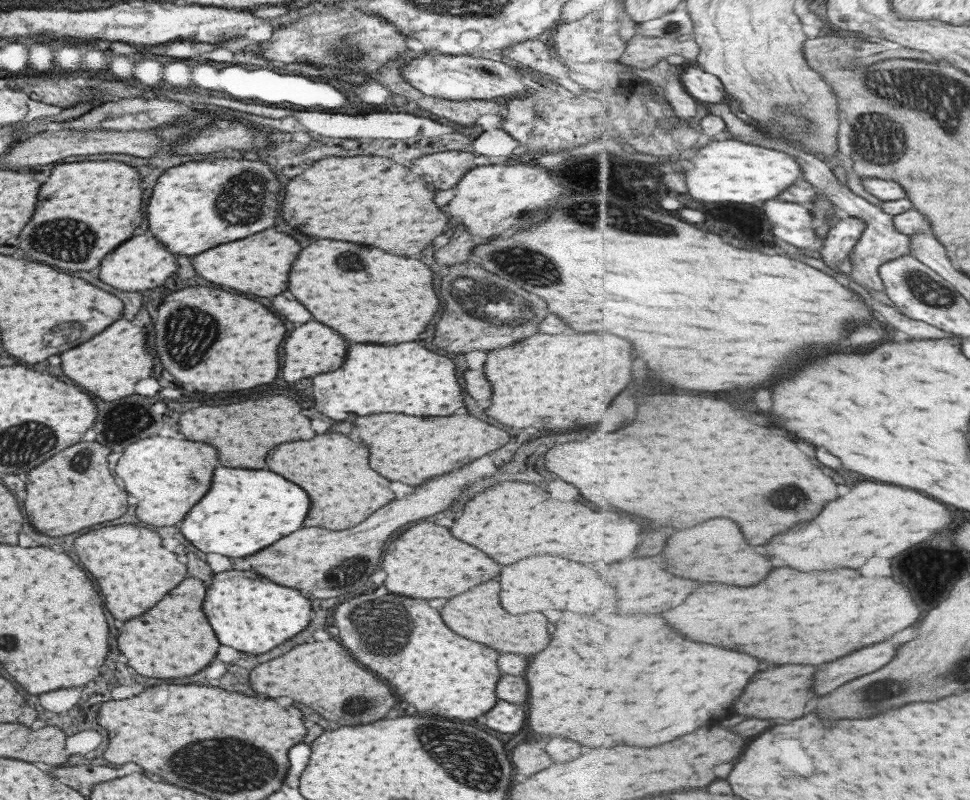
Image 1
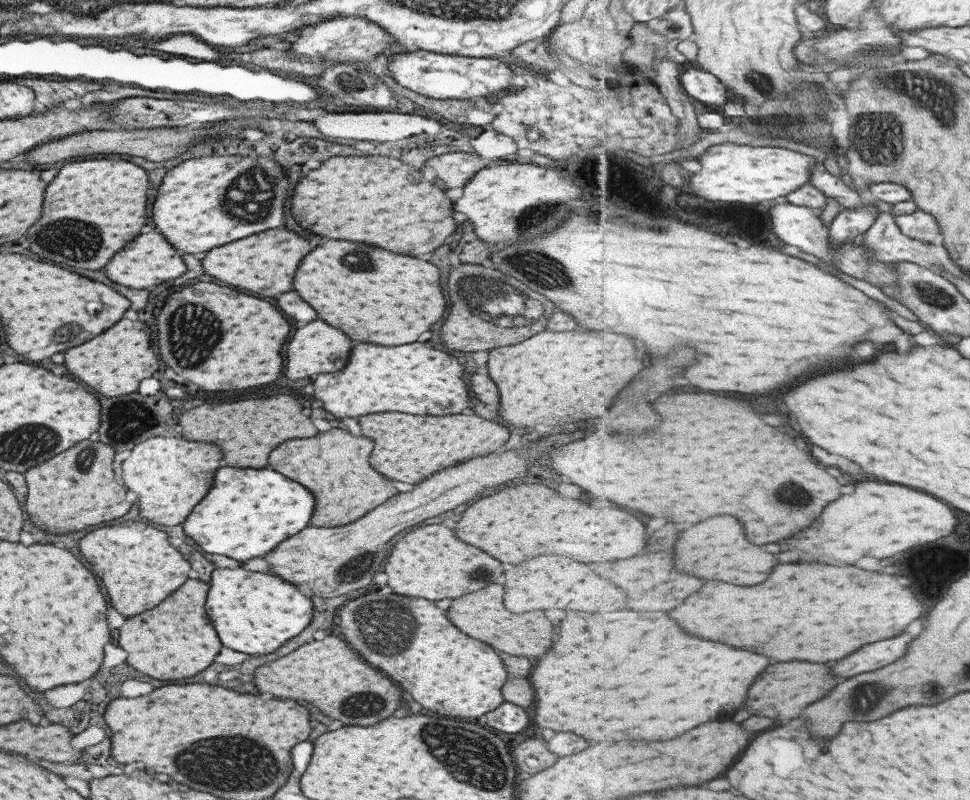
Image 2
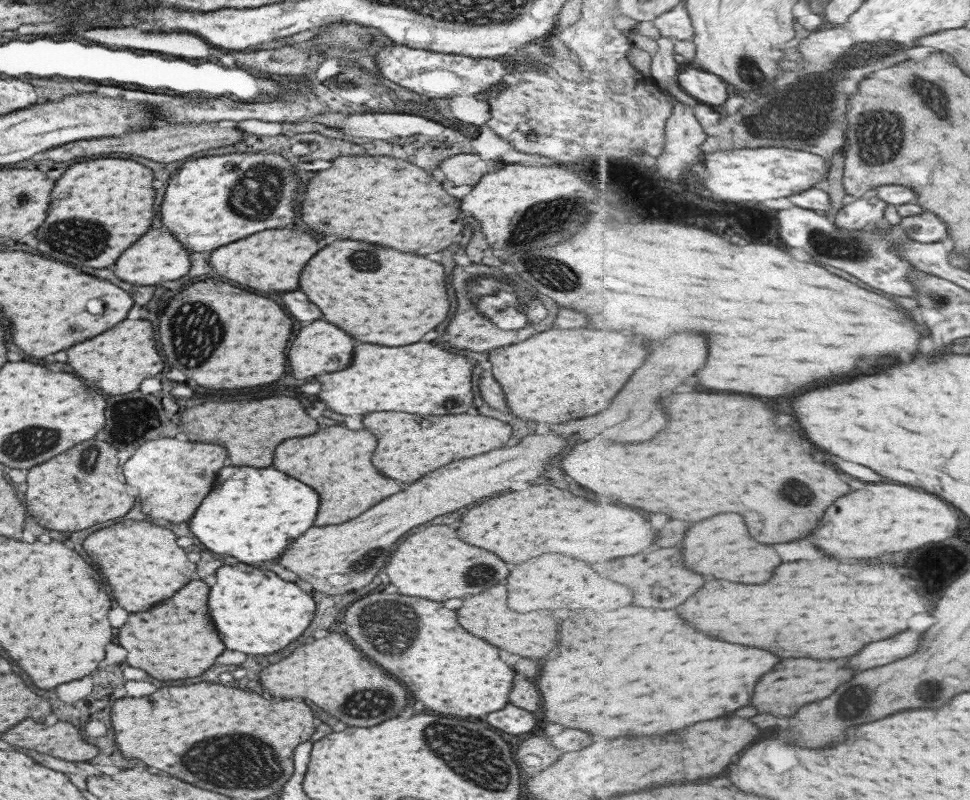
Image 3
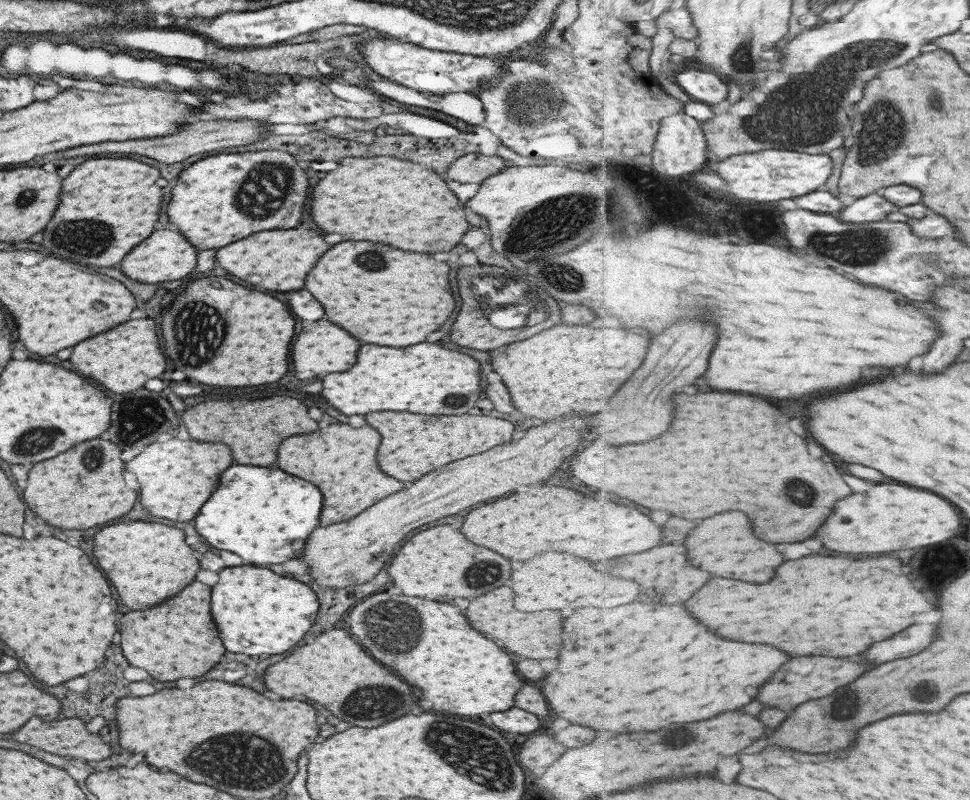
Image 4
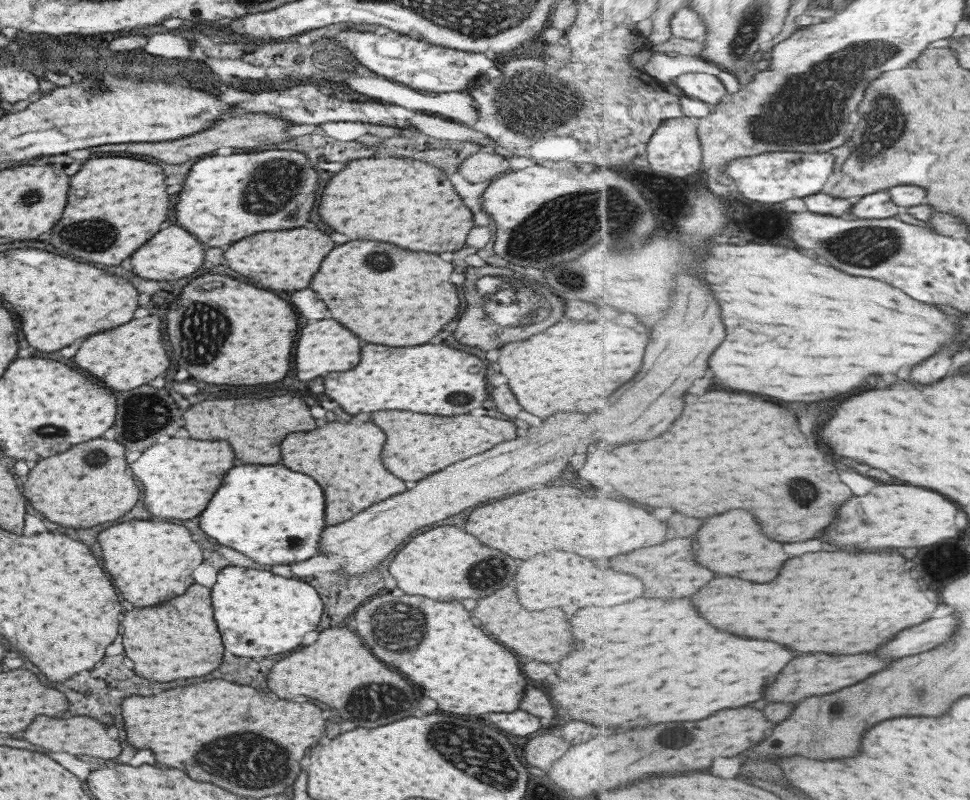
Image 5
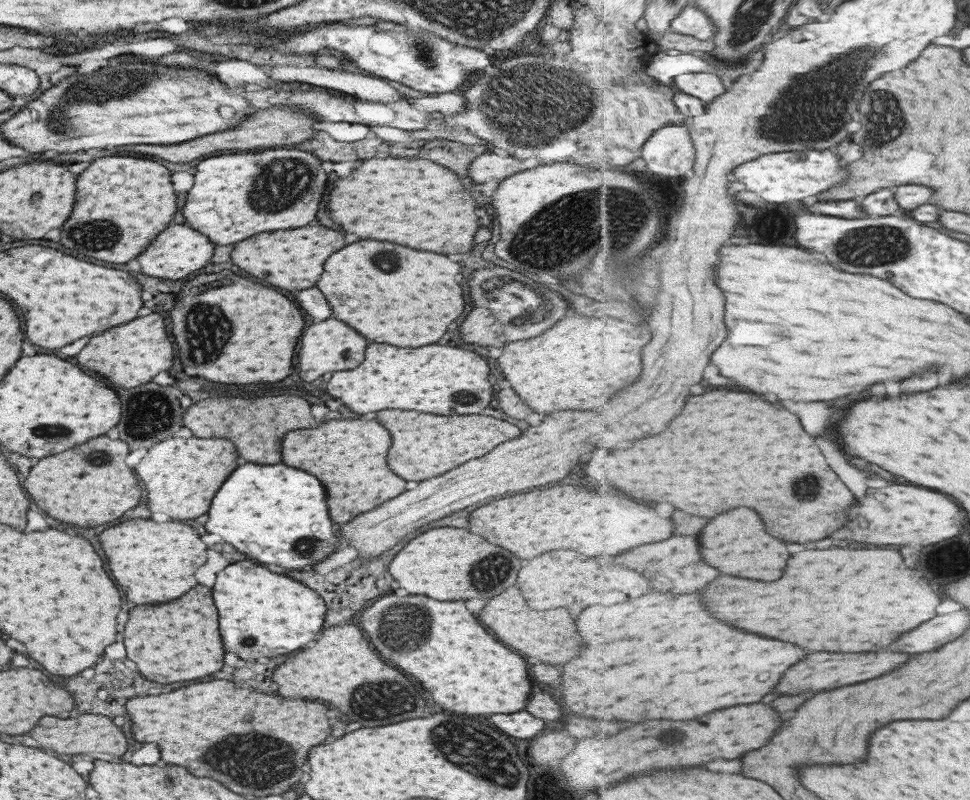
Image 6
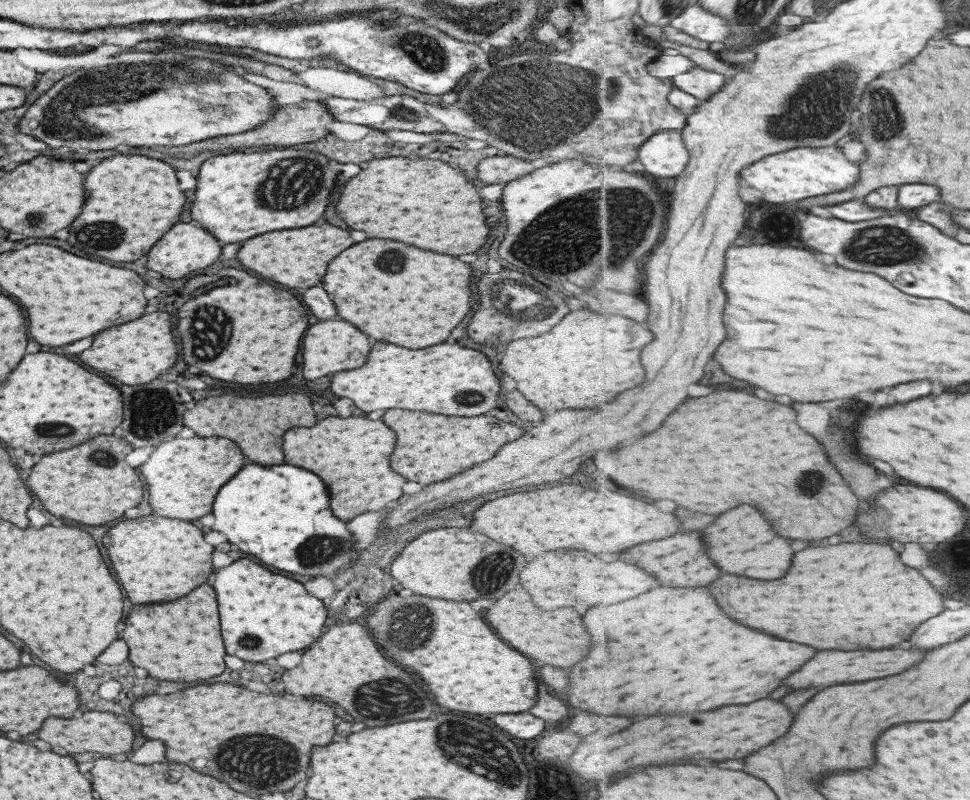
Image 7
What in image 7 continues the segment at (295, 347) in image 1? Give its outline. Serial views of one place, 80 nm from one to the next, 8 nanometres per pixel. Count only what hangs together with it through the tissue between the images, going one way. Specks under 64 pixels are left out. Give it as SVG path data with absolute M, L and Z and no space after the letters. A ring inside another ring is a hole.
M323 320L309 326L301 338L301 370L303 378L315 380L329 372L359 368L369 352L369 340L357 328L343 320Z

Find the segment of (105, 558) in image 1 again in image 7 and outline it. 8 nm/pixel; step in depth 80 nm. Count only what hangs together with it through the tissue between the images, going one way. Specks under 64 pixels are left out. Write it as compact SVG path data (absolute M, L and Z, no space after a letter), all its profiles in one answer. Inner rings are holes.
M143 516L135 520L125 520L115 524L103 534L103 546L107 550L111 570L119 582L119 586L125 590L127 598L133 604L147 604L147 602L163 602L181 598L183 594L191 592L195 586L205 582L205 576L211 572L211 552L213 546L203 542L203 534L199 528L195 528L189 522L179 522L171 518L159 518L159 516ZM133 576L135 576L135 588L157 588L157 590L133 590Z

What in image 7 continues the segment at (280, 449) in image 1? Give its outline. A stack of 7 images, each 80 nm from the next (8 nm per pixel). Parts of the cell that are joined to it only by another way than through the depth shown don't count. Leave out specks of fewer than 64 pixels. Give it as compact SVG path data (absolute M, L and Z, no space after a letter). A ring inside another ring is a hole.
M333 416L333 418L325 418L325 420L317 422L311 428L287 430L283 436L283 454L285 454L283 462L291 462L291 466L299 466L303 470L311 470L313 474L317 474L331 494L329 508L335 514L335 518L351 520L353 516L357 516L361 512L381 510L403 495L401 486L405 480L389 468L389 454L393 452L393 446L395 446L395 434L379 420L353 418L353 416L351 418L335 418Z

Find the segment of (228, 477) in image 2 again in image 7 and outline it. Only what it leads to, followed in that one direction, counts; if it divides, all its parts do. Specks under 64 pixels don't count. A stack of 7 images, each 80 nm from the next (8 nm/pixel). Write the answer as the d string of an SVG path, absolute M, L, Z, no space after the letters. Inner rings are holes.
M245 464L219 488L211 514L215 518L213 530L221 532L227 542L285 572L331 578L355 558L355 551L350 549L355 539L345 530L345 522L333 518L325 484L297 466Z

